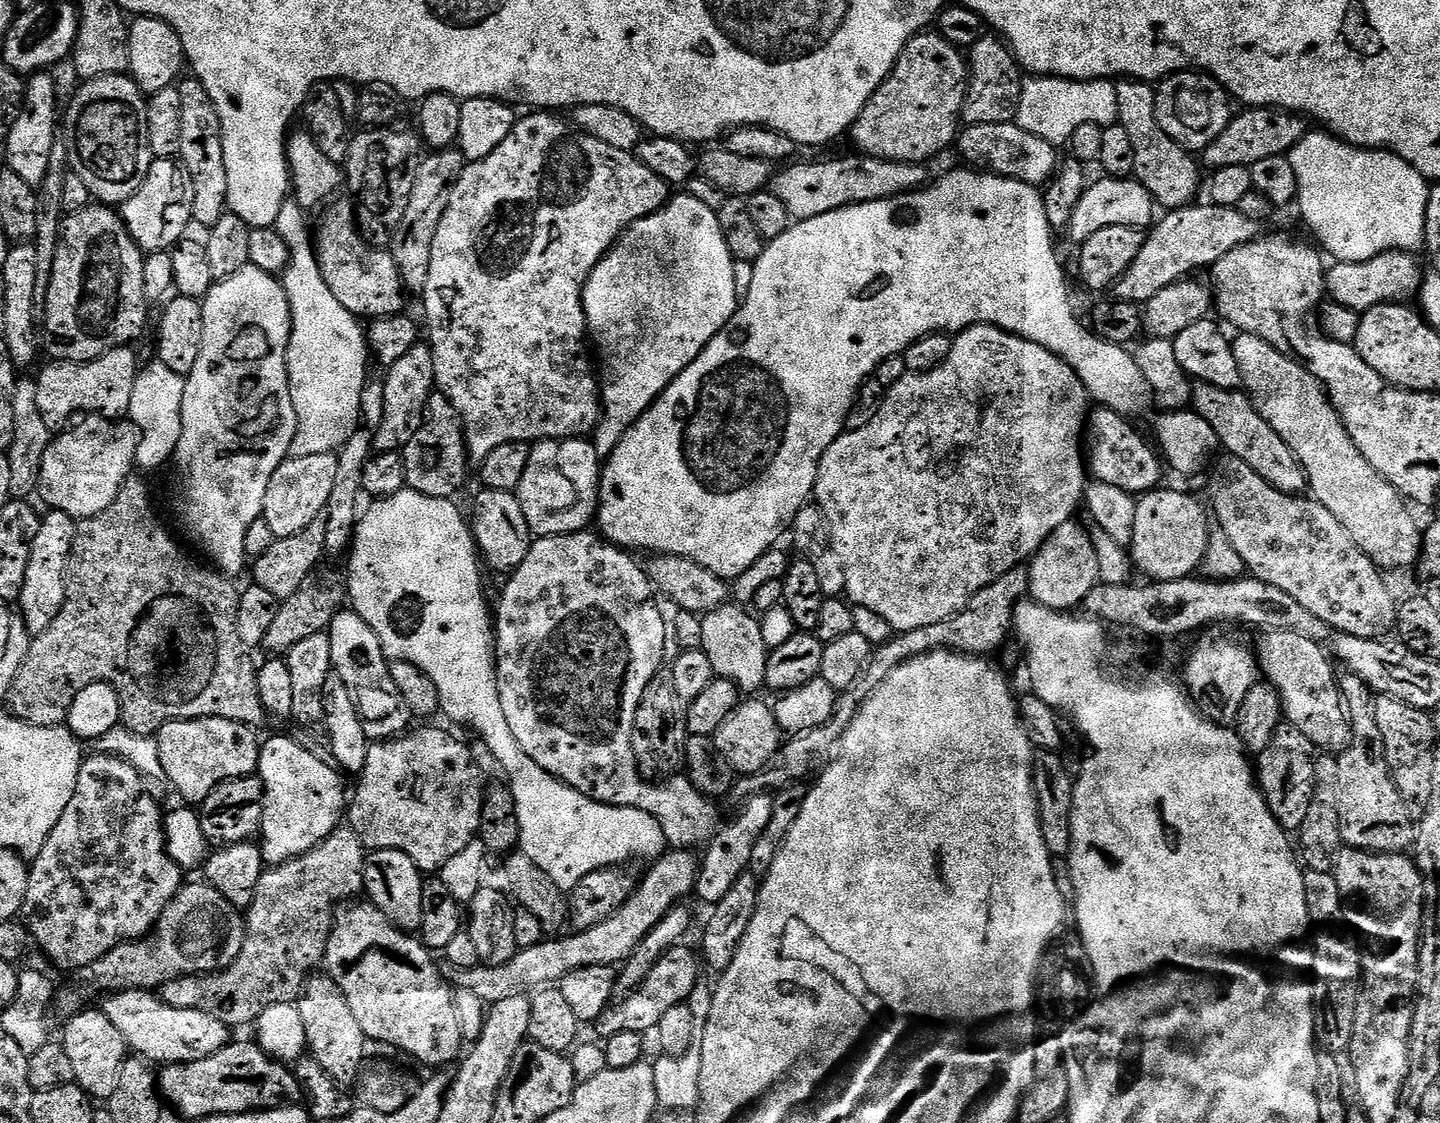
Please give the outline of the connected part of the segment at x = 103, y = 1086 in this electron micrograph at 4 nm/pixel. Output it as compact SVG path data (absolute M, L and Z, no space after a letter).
M80 1010L69 1015L72 1017L64 1028L62 1043L74 1066L75 1084L82 1090L86 1090L93 1101L107 1102L114 1094L114 1090L118 1090L118 1074L130 1049L122 1034L114 1027L114 1022L106 1018L104 1011L84 1011Z

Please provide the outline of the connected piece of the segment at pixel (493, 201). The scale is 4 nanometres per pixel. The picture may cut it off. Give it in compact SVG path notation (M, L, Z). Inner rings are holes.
M536 110L528 115L532 116L521 115L517 119L514 130L510 130L510 134L506 134L506 138L502 141L502 146L498 146L498 150L494 150L494 154L490 154L487 158L482 158L481 160L465 163L462 174L454 186L454 194L450 194L450 206L446 206L446 214L442 214L442 222L438 222L438 234L434 234L434 250L430 250L430 278L426 278L426 286L422 293L422 299L424 299L424 316L428 319L428 328L426 324L426 340L431 347L432 357L434 358L436 388L448 399L450 406L454 406L454 410L460 419L460 425L464 427L464 442L468 446L468 459L476 466L479 466L484 461L486 454L490 454L490 450L496 449L497 446L506 446L506 442L522 442L523 444L528 444L529 442L539 442L542 440L584 438L595 429L597 421L600 420L600 385L598 383L598 372L594 367L593 357L592 360L588 357L588 348L590 352L590 337L588 334L586 314L584 313L584 283L590 278L594 266L598 266L600 259L612 249L612 245L623 236L626 229L634 221L654 214L670 199L670 185L662 178L658 178L658 174L654 174L654 170L646 170L646 166L642 166L642 162L633 153L614 150L614 146L606 146L606 142L598 142L598 138L594 138L590 134L577 130L569 121L568 125L566 121L559 120L556 117L559 115L553 114L551 111Z

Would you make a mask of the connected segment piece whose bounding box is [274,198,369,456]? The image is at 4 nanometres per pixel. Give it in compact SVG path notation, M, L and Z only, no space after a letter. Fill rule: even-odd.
M289 198L282 202L282 210L278 210L274 225L277 234L285 240L291 252L288 267L282 273L282 283L288 295L292 315L292 333L288 343L288 381L296 415L296 436L292 439L292 447L301 456L336 452L344 447L353 428L360 424L362 390L369 375L365 329L361 321L352 316L350 310L346 310L346 306L341 306L335 300L330 286L326 286L326 278L322 278L318 266L314 232L310 224L308 228L308 216L309 213L295 198Z

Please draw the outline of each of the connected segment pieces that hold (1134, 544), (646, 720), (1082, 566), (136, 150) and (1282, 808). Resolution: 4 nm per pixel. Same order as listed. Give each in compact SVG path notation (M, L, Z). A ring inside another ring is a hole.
M1161 486L1153 491L1143 493L1137 499L1134 514L1134 538L1130 545L1132 563L1145 572L1149 581L1177 580L1193 575L1203 565L1206 554L1208 535L1210 533L1210 516L1205 508L1188 492L1175 492L1172 488Z
M658 674L648 683L638 714L634 718L632 745L640 771L652 778L667 778L684 763L684 744L688 740L688 709L674 690L671 675Z
M1075 519L1067 520L1044 540L1030 561L1028 591L1037 604L1051 608L1054 612L1076 610L1083 605L1086 594L1100 583L1098 554L1088 536L1088 529Z
M128 74L99 76L79 86L68 104L68 113L62 116L68 163L99 203L123 205L142 186L154 159L146 134L145 93Z
M1282 722L1278 730L1274 730L1274 738L1270 738L1266 750L1259 752L1255 761L1254 775L1266 806L1270 806L1270 814L1274 814L1276 821L1289 834L1295 833L1302 826L1310 810L1310 802L1317 794L1316 755L1316 745L1310 742L1310 738L1306 738L1306 734L1302 734L1302 730Z

